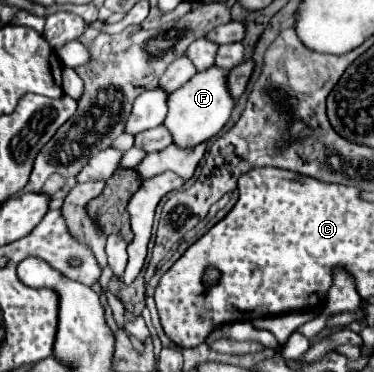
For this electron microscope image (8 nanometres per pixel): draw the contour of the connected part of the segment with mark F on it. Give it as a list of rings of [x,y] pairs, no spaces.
[[[210,67],[202,73],[196,73],[186,85],[168,95],[168,117],[164,119],[164,127],[170,131],[176,147],[188,149],[214,137],[226,125],[232,107],[234,99],[226,89],[226,71]]]

